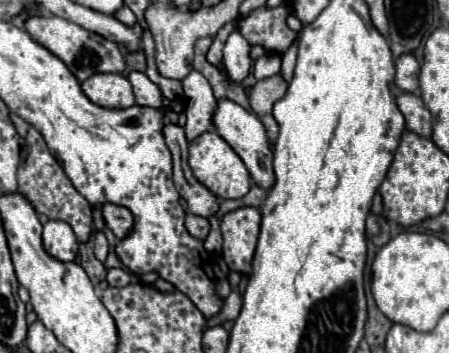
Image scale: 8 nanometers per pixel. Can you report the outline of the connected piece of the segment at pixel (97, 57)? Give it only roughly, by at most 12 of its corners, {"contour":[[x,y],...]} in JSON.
{"contour":[[32,17],[26,31],[80,83],[126,67],[118,43],[62,17]]}

